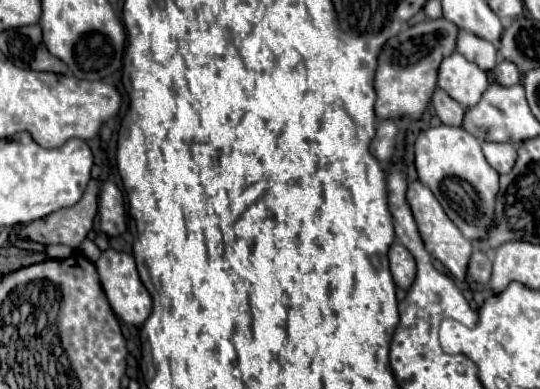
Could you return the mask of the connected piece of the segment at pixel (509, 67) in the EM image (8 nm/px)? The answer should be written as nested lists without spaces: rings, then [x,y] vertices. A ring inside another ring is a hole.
[[[508,61],[498,63],[494,77],[498,83],[502,83],[502,87],[512,87],[512,85],[520,83],[520,71],[516,69],[514,63],[508,63]]]

